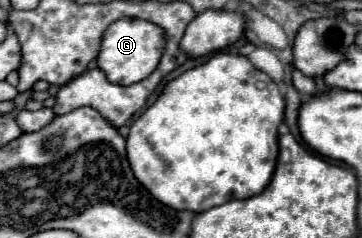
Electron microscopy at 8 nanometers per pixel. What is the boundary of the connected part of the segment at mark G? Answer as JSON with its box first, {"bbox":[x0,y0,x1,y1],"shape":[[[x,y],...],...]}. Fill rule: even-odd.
{"bbox":[97,18,163,86],"shape":[[[121,18],[115,20],[101,38],[101,48],[97,54],[97,66],[105,72],[107,80],[113,84],[129,86],[147,78],[159,64],[163,54],[163,30],[147,20]]]}

